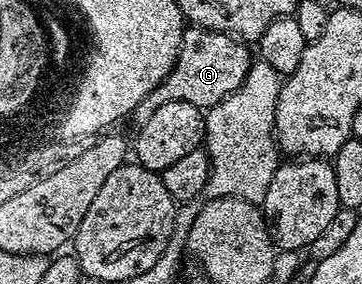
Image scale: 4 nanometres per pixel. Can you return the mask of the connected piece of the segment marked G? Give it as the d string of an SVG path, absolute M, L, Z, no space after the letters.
M187 26L183 29L181 46L177 50L177 62L173 62L173 70L156 86L149 90L141 102L137 102L133 113L136 125L149 122L153 110L165 106L165 102L189 102L189 106L197 106L200 110L212 108L217 102L221 102L237 86L245 80L245 74L249 74L253 63L251 52L244 41L227 32L214 32L208 28L196 28Z

